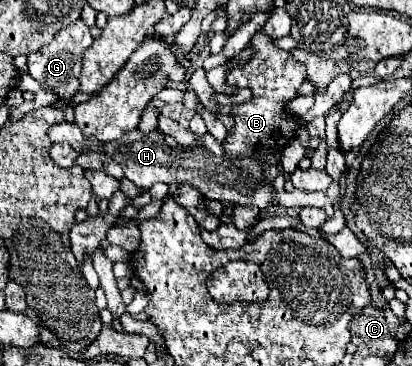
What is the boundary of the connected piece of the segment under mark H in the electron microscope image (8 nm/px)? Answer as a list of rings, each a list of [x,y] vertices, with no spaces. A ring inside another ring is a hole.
[[[352,91],[346,93],[344,97],[344,103],[340,105],[340,109],[336,113],[330,113],[326,115],[326,143],[328,143],[328,163],[326,163],[326,173],[332,177],[332,183],[330,188],[324,192],[305,192],[294,189],[292,193],[278,193],[268,181],[264,181],[264,177],[260,175],[258,171],[258,165],[254,161],[248,161],[248,159],[242,159],[242,161],[236,161],[236,159],[230,159],[230,157],[216,157],[212,155],[208,149],[204,147],[170,147],[158,131],[152,131],[152,133],[140,133],[138,129],[130,131],[126,135],[126,139],[120,139],[120,141],[114,141],[114,143],[106,143],[106,145],[98,145],[98,141],[94,139],[84,139],[78,125],[74,123],[58,123],[58,125],[52,125],[48,129],[48,137],[52,143],[68,143],[72,145],[72,149],[76,151],[82,151],[82,149],[102,149],[104,153],[110,153],[112,157],[120,159],[122,163],[122,169],[124,169],[124,175],[128,179],[132,179],[138,187],[142,189],[150,189],[156,181],[162,181],[166,185],[172,185],[172,183],[190,183],[194,185],[196,189],[200,189],[208,199],[216,199],[216,201],[222,201],[222,203],[232,203],[232,205],[256,205],[258,209],[266,211],[270,207],[316,207],[323,208],[326,204],[335,204],[339,198],[339,181],[340,177],[346,169],[346,161],[342,157],[342,153],[338,153],[338,149],[334,149],[334,129],[336,129],[336,123],[338,123],[338,117],[342,115],[342,111],[346,109],[346,105],[350,103],[350,97],[352,97]]]

